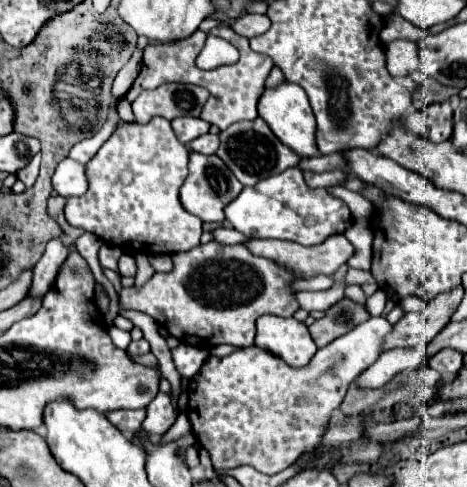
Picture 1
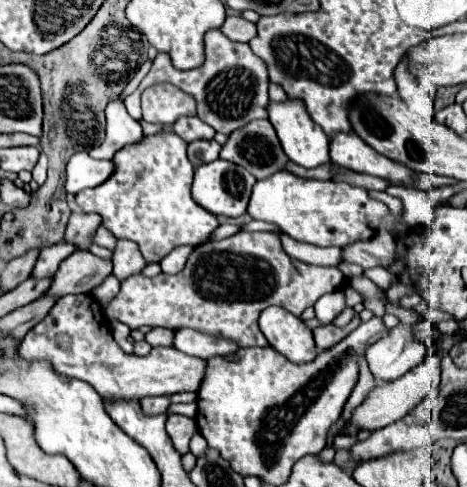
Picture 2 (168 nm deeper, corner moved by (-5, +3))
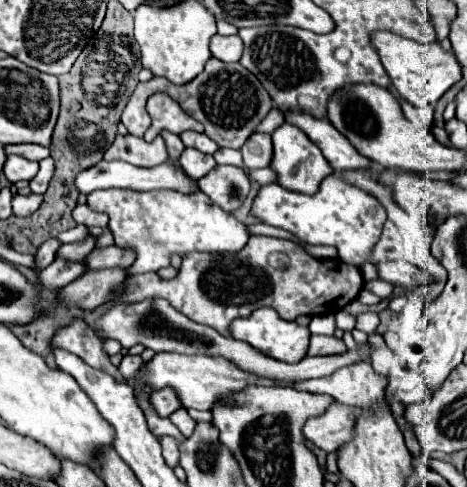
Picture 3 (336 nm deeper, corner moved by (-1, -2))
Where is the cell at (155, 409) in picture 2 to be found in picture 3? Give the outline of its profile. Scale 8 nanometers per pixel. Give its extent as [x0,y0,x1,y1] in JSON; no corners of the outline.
[150,388,182,416]

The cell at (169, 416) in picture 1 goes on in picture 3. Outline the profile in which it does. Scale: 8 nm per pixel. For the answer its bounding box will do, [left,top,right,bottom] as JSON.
[160,436,178,468]

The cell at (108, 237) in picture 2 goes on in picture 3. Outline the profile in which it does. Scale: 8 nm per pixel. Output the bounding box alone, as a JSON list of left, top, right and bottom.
[58,225,90,243]

